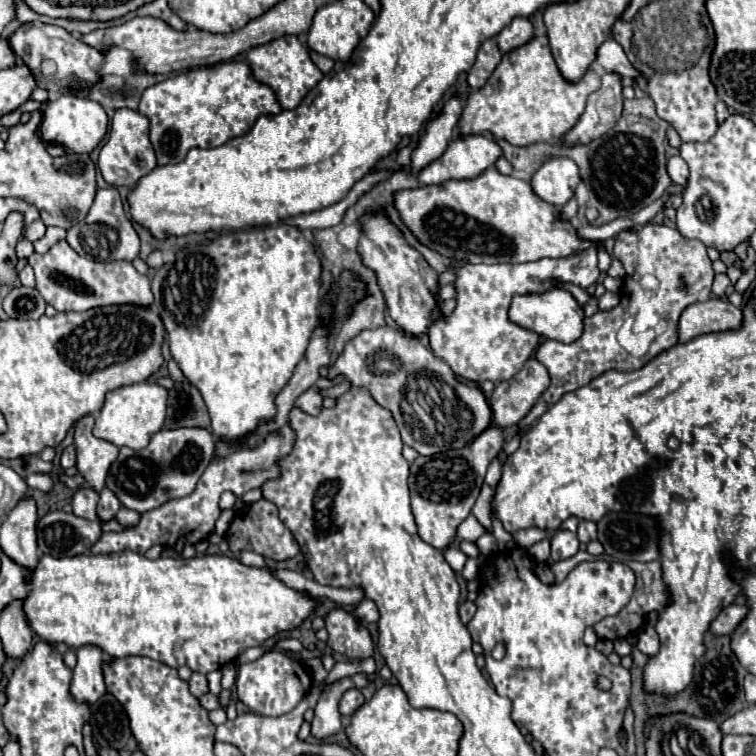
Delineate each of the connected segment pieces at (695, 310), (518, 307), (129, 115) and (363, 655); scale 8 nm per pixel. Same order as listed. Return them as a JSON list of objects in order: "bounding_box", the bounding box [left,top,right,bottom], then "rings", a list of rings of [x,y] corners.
[{"bounding_box":[679,297,743,343],"rings":[[[711,297],[709,301],[689,305],[679,319],[679,343],[691,341],[703,333],[735,331],[743,325],[743,311],[727,299]]]},{"bounding_box":[509,289,585,343],"rings":[[[553,289],[553,291],[547,291],[543,295],[517,295],[517,297],[513,297],[509,317],[517,325],[531,329],[531,331],[543,335],[545,339],[571,343],[583,335],[583,319],[585,319],[583,307],[565,289]]]},{"bounding_box":[99,109,157,187],"rings":[[[117,109],[111,121],[111,133],[107,143],[99,153],[99,171],[109,185],[115,187],[133,187],[141,177],[151,173],[157,167],[155,151],[149,143],[149,121],[131,109]]]},{"bounding_box":[325,607,373,661],"rings":[[[339,607],[331,609],[325,617],[325,627],[329,631],[327,645],[347,655],[351,661],[363,661],[373,657],[373,639],[371,633],[355,621],[355,617]]]}]

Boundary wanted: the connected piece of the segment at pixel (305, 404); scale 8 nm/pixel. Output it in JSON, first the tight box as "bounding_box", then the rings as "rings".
{"bounding_box":[295,385,323,415],"rings":[[[313,385],[311,389],[307,389],[307,393],[301,393],[295,401],[297,407],[301,407],[305,413],[309,415],[319,415],[319,411],[323,409],[323,395],[321,391]]]}

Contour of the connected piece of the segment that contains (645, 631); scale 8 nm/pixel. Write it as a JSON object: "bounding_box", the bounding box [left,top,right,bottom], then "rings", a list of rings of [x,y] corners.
{"bounding_box":[637,623,659,655],"rings":[[[645,623],[645,627],[639,631],[639,643],[637,643],[637,649],[645,655],[655,655],[659,651],[659,637],[653,629],[651,623]]]}

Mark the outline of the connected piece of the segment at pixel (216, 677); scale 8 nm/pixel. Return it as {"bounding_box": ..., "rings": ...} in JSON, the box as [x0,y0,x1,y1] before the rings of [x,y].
{"bounding_box":[206,670,222,695],"rings":[[[215,670],[210,672],[209,674],[206,675],[208,684],[209,684],[209,692],[213,693],[214,695],[219,695],[219,693],[222,690],[221,687],[221,677],[222,673],[221,670]]]}

